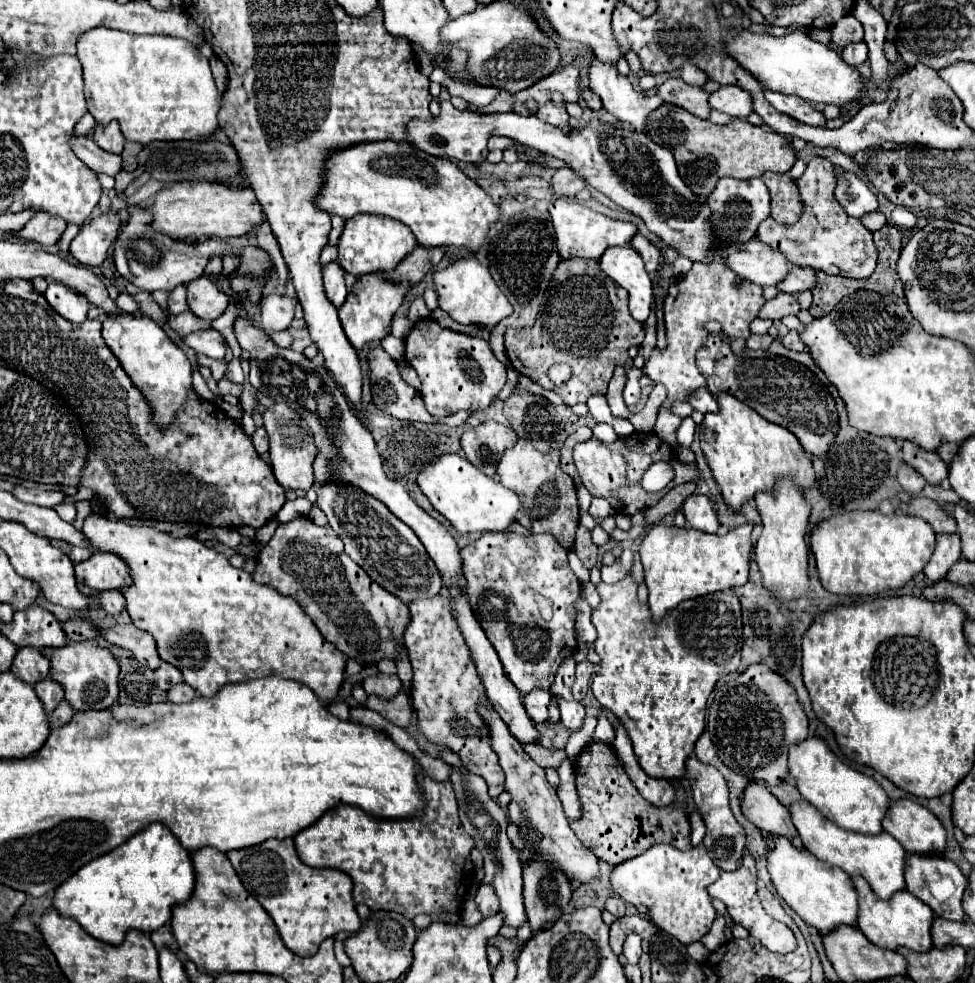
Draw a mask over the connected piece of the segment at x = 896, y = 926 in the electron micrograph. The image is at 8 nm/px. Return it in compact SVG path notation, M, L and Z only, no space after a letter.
M852 876L852 884L858 894L860 902L860 912L858 912L858 922L856 928L876 946L896 950L898 946L910 948L914 952L928 952L932 948L932 938L930 938L930 926L934 920L934 914L930 906L920 902L920 898L912 896L908 890L900 890L892 894L888 900L880 900L868 886L868 882L862 876Z

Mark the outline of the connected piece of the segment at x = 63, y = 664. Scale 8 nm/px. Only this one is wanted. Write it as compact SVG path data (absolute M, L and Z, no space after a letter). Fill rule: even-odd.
M94 640L68 642L62 648L44 648L42 654L50 660L50 678L64 688L64 700L70 702L74 710L104 710L118 700L118 662L108 648L100 648Z

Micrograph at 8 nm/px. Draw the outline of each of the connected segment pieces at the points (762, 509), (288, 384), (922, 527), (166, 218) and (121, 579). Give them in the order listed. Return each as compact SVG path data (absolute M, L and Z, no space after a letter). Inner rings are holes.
M790 478L776 480L772 490L758 492L754 500L762 518L762 534L756 542L756 564L762 572L764 586L778 598L798 598L808 590L808 546L804 534L810 516L810 504L802 490L790 482Z
M246 316L236 318L234 334L242 350L250 352L250 384L264 396L272 398L274 402L286 402L288 406L294 406L294 410L308 422L316 438L316 446L320 448L320 456L316 456L314 462L316 474L314 488L330 480L344 480L346 484L352 484L384 502L394 516L398 516L404 524L408 524L416 532L426 552L434 560L436 568L440 570L444 586L448 588L450 596L456 598L464 588L464 580L462 580L462 556L454 536L436 518L426 514L408 496L408 492L400 482L388 480L388 476L382 470L382 460L376 450L372 434L368 434L368 428L352 412L346 396L336 386L328 370L308 360L302 352L296 352L292 348L278 348L270 340L270 336L264 334L258 326L254 326Z
M878 510L868 512L850 512L850 514L838 514L836 518L820 520L810 534L810 548L816 558L820 582L828 592L834 594L880 594L884 590L896 590L902 588L906 582L914 578L914 574L922 572L922 568L928 564L928 558L934 550L934 530L928 526L928 522L908 516L908 514L882 514Z
M208 180L194 182L178 182L172 188L160 190L156 194L156 202L148 212L154 216L152 226L170 238L234 238L254 232L258 224L264 222L264 212L260 202L256 200L252 188L230 188L226 184L216 184Z
M92 552L88 560L74 564L74 572L78 582L96 590L114 590L132 584L124 560L110 552Z

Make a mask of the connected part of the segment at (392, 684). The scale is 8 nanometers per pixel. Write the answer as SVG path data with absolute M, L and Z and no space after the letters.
M384 674L378 678L374 678L374 676L366 678L362 686L364 686L366 694L376 694L382 700L392 700L402 690L398 676L384 676Z

